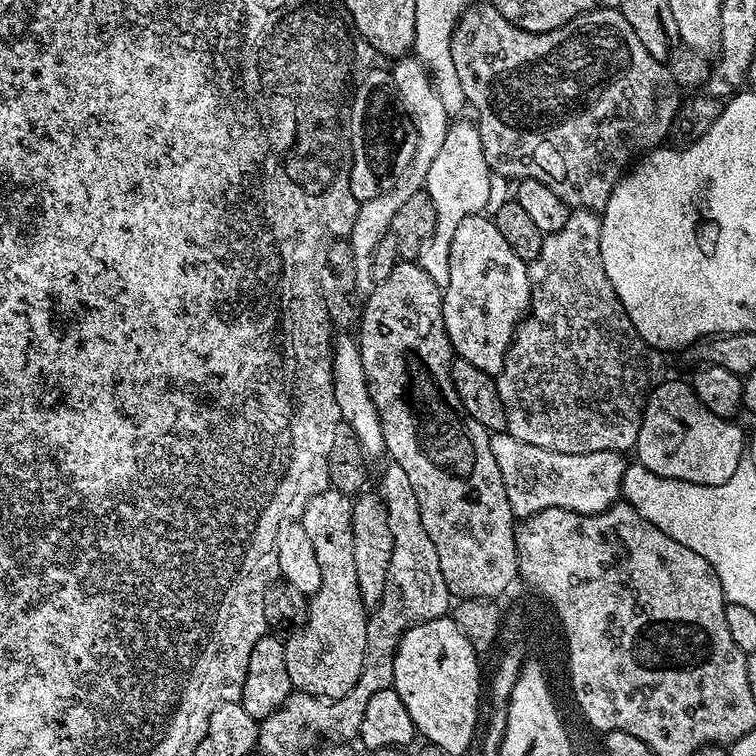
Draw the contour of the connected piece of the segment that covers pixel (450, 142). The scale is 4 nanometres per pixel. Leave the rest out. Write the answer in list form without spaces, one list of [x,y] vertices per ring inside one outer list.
[[[460,118],[449,123],[446,142],[442,142],[442,150],[438,150],[434,162],[430,162],[426,181],[426,191],[434,202],[436,211],[436,229],[430,250],[420,253],[418,263],[426,270],[426,274],[430,274],[430,278],[437,282],[448,279],[450,238],[454,238],[458,222],[462,222],[462,218],[479,216],[484,212],[490,193],[490,178],[493,175],[488,171],[479,127],[471,119],[468,119],[469,121],[464,119]]]

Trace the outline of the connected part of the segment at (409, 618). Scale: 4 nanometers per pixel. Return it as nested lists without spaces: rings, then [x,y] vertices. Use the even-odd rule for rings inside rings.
[[[392,462],[380,480],[379,491],[388,511],[388,521],[392,531],[392,557],[386,590],[382,594],[380,603],[368,617],[366,626],[368,645],[362,674],[354,690],[350,690],[350,694],[346,694],[338,702],[321,703],[320,712],[316,709],[318,700],[315,696],[311,696],[309,700],[300,700],[300,704],[296,704],[296,712],[300,712],[304,720],[309,720],[317,729],[329,728],[336,738],[355,737],[360,731],[360,716],[366,714],[364,703],[374,694],[378,694],[378,690],[392,687],[396,648],[406,629],[427,620],[449,615],[450,593],[442,578],[442,570],[438,566],[438,550],[434,550],[434,542],[430,542],[422,526],[422,514],[418,498],[414,494],[414,477],[400,464],[403,463]]]

